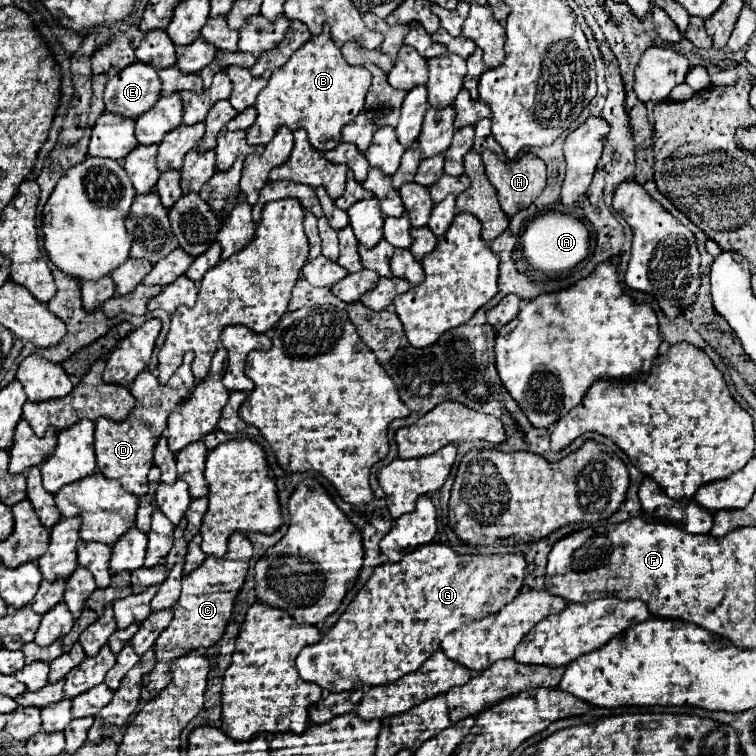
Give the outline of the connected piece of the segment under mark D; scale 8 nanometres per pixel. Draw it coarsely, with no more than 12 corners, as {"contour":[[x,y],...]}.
{"contour":[[142,371],[122,421],[96,421],[96,463],[124,491],[148,493],[152,451],[166,419],[194,389]]}

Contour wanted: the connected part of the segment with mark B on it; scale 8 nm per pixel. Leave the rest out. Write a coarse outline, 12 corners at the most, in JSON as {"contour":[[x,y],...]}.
{"contour":[[328,27],[272,73],[250,145],[304,129],[330,151],[362,111],[372,75]]}

